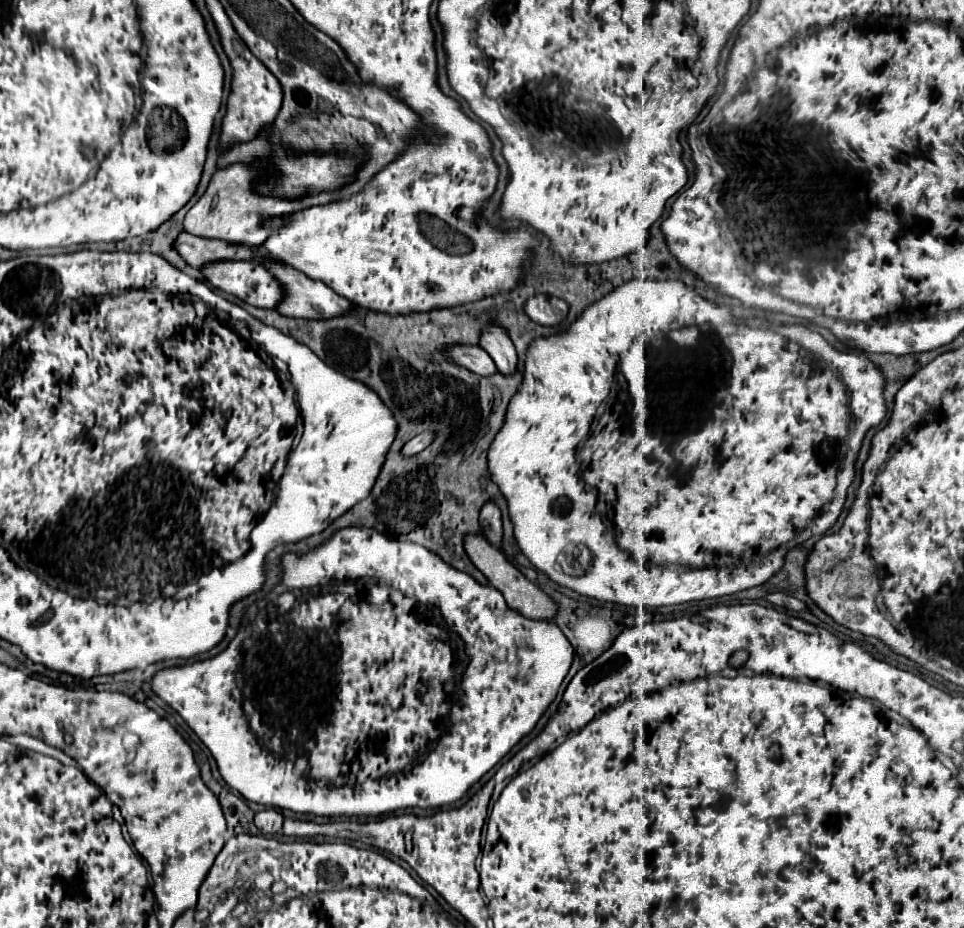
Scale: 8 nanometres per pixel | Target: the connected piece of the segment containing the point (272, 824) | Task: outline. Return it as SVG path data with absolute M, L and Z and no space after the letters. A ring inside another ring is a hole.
M264 809L264 811L258 811L256 815L254 815L254 825L262 831L262 833L266 833L266 835L274 835L274 833L278 833L280 831L280 827L282 827L282 815L278 813L278 811L274 811L274 809Z

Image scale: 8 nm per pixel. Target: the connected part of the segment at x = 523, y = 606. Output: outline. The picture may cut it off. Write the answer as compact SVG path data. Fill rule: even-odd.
M468 533L468 535L464 537L464 541L466 541L466 543L464 543L464 551L466 551L466 555L470 557L470 561L488 577L490 585L496 587L496 589L504 595L504 599L506 599L506 603L508 603L510 607L514 607L516 611L520 611L520 613L524 613L526 617L532 617L532 619L548 619L548 621L554 619L556 603L554 603L548 595L544 595L534 583L530 583L496 547L492 547L492 545L484 539L484 535Z

